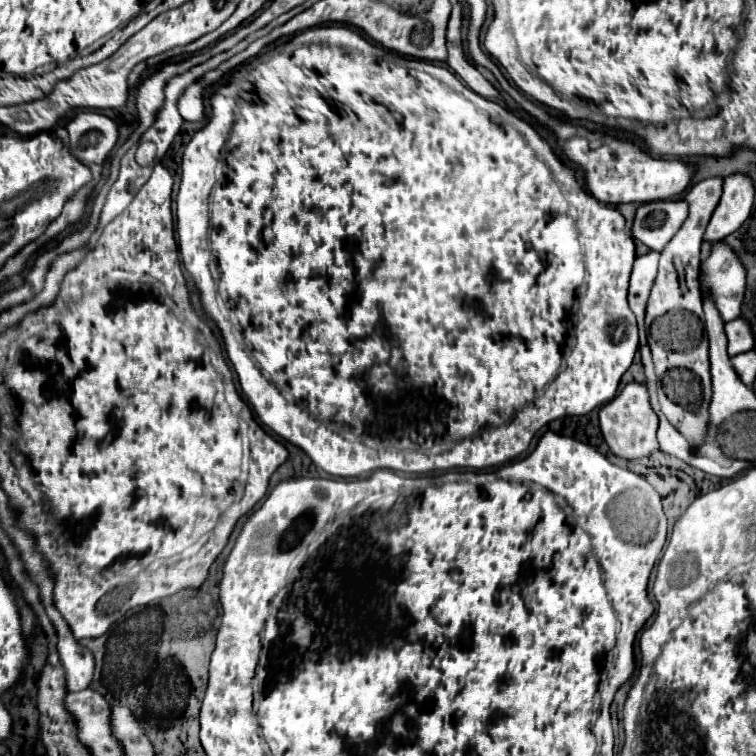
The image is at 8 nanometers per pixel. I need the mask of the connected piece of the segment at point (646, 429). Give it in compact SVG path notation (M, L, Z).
M630 382L624 386L624 390L608 404L604 404L600 408L600 430L602 436L606 440L606 444L610 446L610 452L626 458L626 460L638 460L644 456L650 456L652 452L658 452L658 416L652 410L650 404L650 394L648 394L648 386L646 384L638 384L638 382Z

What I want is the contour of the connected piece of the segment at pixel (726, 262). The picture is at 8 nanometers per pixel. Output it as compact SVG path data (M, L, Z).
M724 240L716 242L712 250L712 256L702 264L700 284L708 286L724 322L730 322L742 314L748 272L740 256Z

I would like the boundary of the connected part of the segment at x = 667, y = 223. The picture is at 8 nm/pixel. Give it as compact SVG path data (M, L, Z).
M658 200L642 204L636 212L632 236L650 250L662 252L668 240L674 238L678 228L688 216L688 204L684 200Z

